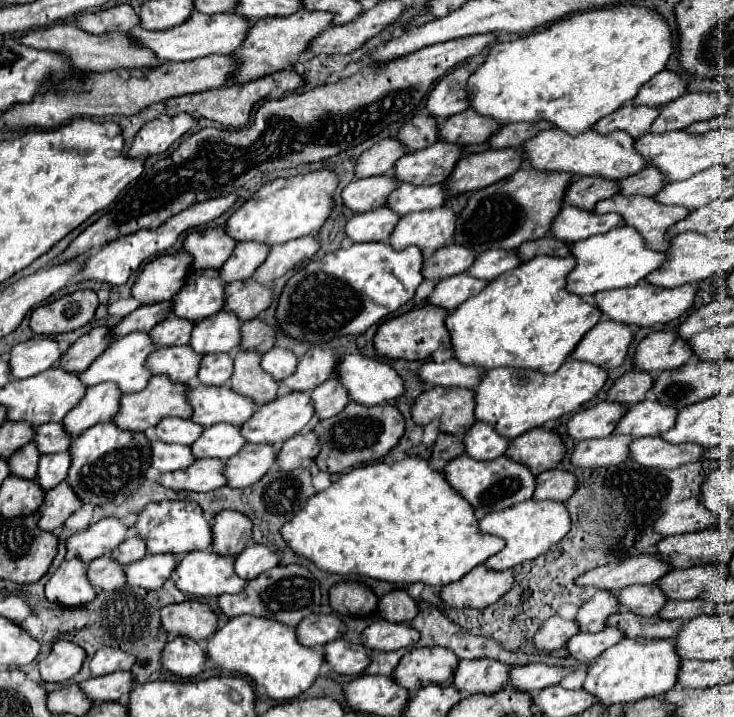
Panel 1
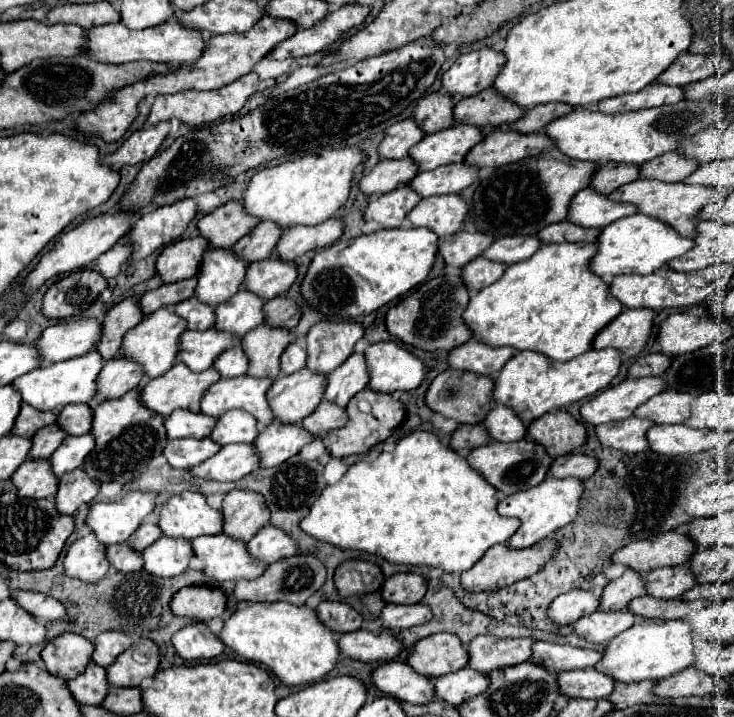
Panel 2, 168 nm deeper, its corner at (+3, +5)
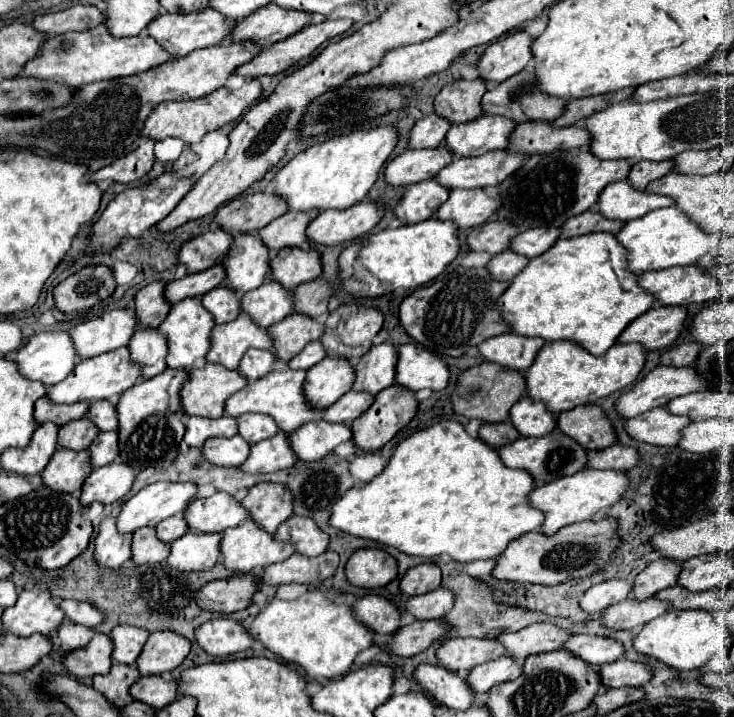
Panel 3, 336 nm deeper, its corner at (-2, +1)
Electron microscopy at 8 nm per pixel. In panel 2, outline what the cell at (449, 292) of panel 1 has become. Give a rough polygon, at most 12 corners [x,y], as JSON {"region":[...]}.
{"region":[[480,256],[462,268],[470,294],[490,286],[504,274],[506,264]]}

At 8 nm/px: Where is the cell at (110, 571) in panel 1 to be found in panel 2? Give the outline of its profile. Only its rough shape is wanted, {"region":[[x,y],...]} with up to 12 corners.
{"region":[[126,544],[106,548],[108,564],[118,572],[142,568],[138,556]]}

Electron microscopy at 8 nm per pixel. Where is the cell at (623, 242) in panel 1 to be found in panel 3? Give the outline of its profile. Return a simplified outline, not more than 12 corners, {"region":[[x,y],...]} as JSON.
{"region":[[677,206],[617,234],[631,272],[695,264],[711,246]]}

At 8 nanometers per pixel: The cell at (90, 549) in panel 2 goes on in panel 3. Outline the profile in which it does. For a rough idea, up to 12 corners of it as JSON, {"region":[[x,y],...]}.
{"region":[[107,516],[95,538],[99,566],[121,568],[131,558],[131,534]]}

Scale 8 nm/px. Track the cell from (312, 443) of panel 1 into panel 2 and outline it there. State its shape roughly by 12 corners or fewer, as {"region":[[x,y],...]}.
{"region":[[322,400],[318,410],[302,420],[314,438],[344,426],[346,412]]}

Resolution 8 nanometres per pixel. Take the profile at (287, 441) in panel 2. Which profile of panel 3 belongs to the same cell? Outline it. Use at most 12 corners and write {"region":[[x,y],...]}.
{"region":[[321,418],[291,432],[301,460],[321,460],[351,440],[347,424]]}

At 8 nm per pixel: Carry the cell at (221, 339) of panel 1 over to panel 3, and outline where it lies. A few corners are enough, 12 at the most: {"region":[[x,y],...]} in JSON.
{"region":[[267,280],[241,298],[259,326],[293,310],[293,290]]}

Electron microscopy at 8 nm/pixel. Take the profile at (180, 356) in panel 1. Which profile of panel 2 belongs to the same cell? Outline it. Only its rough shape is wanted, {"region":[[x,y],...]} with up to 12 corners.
{"region":[[210,328],[184,332],[176,360],[194,372],[240,340]]}

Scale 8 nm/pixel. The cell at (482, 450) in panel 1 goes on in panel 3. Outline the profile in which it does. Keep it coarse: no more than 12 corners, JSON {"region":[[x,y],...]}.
{"region":[[527,396],[511,408],[521,436],[545,436],[557,416]]}

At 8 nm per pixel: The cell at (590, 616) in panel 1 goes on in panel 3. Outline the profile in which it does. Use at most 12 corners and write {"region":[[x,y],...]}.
{"region":[[657,558],[639,572],[633,596],[675,586],[681,562]]}

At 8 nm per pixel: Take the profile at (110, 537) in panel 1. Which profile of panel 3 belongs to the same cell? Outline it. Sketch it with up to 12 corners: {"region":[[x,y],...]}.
{"region":[[153,482],[129,498],[121,532],[185,512],[193,482]]}

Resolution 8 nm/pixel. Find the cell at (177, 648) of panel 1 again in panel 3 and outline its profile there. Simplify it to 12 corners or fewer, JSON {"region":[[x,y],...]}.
{"region":[[207,620],[197,644],[213,656],[237,654],[255,644],[239,620]]}

